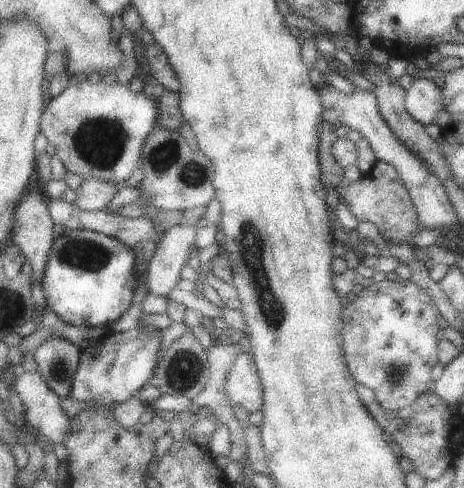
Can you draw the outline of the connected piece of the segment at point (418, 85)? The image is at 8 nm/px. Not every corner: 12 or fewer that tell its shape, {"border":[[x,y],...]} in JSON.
{"border":[[414,79],[407,112],[421,124],[435,124],[446,107],[443,89]]}

